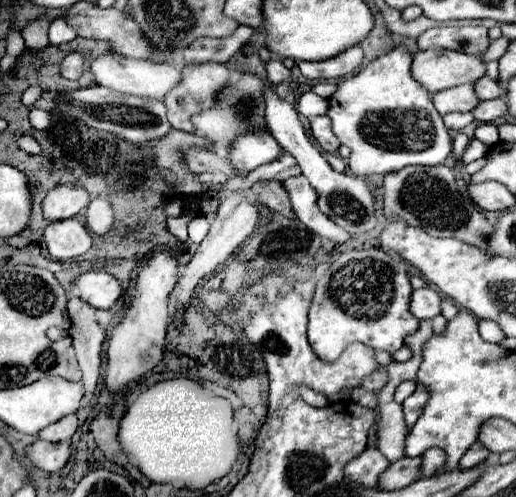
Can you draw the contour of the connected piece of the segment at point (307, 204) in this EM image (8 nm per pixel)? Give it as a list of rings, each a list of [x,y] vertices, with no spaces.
[[[287,178],[283,180],[283,188],[289,192],[291,210],[295,212],[295,218],[301,220],[309,230],[337,244],[351,238],[351,234],[345,234],[345,230],[341,230],[333,220],[321,214],[321,210],[317,208],[317,194],[309,186],[307,178]]]

